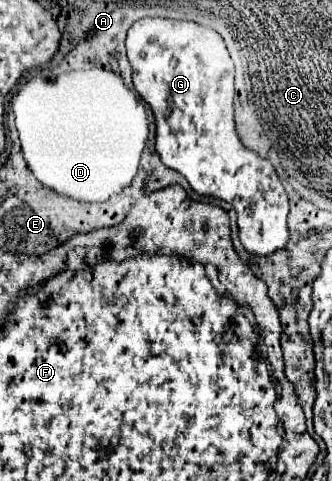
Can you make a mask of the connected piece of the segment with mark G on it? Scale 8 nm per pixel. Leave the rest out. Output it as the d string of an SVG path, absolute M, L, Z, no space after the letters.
M143 18L127 32L127 58L133 68L133 86L151 106L157 126L157 154L161 162L181 172L197 194L215 196L235 206L239 216L239 240L243 248L257 256L273 254L289 242L287 214L289 200L275 168L269 160L247 150L237 138L233 120L233 60L223 38L205 26L169 18Z

